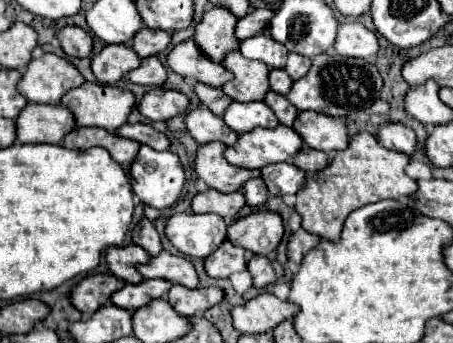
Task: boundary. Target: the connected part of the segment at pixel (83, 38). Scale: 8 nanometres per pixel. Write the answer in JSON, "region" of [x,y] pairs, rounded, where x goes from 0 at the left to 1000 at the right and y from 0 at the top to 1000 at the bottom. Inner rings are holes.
{"region":[[[141,76],[137,87],[128,87],[124,111],[132,117],[132,134],[150,163],[190,169],[203,146],[203,111],[172,76]]]}

